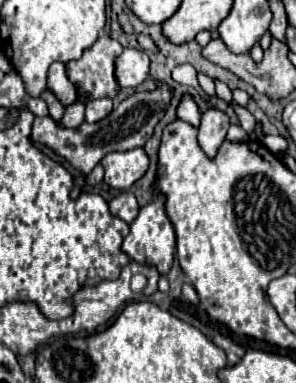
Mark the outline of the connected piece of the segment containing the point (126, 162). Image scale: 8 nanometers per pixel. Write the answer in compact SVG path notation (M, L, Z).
M130 149L124 153L108 153L100 165L104 167L104 183L112 189L126 191L148 169L148 155L144 149Z

